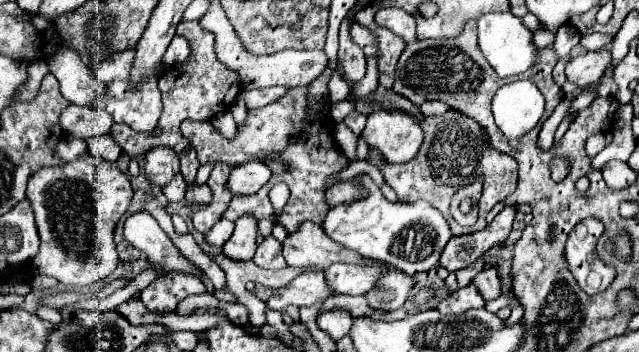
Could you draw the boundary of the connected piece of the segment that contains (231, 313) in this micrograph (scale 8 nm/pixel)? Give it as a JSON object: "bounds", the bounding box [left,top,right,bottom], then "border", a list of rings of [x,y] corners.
{"bounds":[223,303,248,325],"border":[[[224,303],[223,309],[226,315],[229,317],[232,323],[237,325],[238,321],[241,322],[241,316],[243,318],[248,317],[247,309],[240,303]]]}

